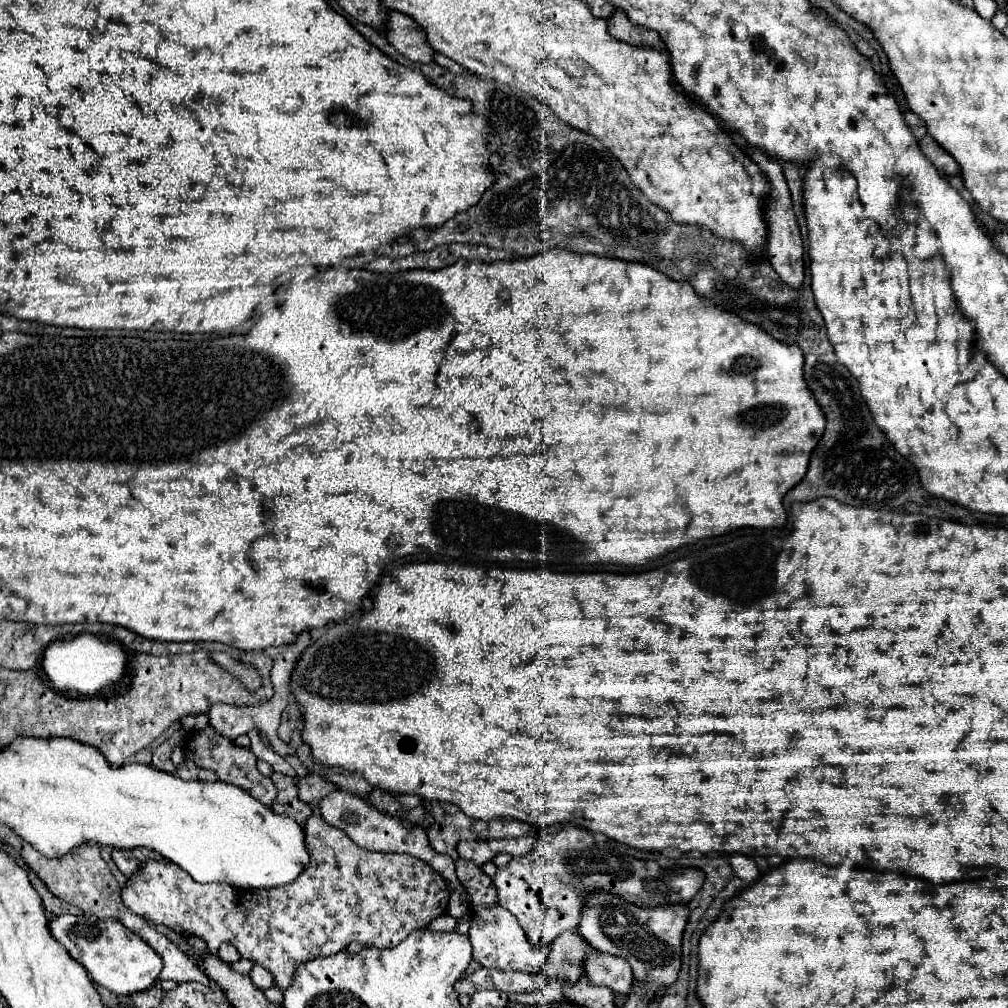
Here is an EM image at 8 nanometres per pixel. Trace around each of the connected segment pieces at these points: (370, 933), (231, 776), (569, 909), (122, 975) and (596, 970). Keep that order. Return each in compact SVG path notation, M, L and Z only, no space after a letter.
M312 815L307 820L305 834L311 864L287 886L243 892L229 884L199 884L169 860L147 860L147 864L143 864L143 868L139 868L139 872L135 872L135 876L131 876L121 888L121 900L131 912L151 920L153 924L165 924L171 930L177 928L203 938L213 954L219 952L221 944L233 944L241 958L249 958L255 964L271 970L275 984L281 990L287 988L287 974L293 972L289 968L297 968L301 962L317 956L331 956L345 950L351 942L393 948L401 944L415 928L425 928L435 918L447 914L447 884L427 862L409 854L385 854L359 848L343 830L323 822L321 816Z
M205 726L203 730L195 732L193 738L189 734L187 740L185 740L185 744L183 744L183 754L185 754L187 760L193 760L199 768L213 770L219 776L221 782L235 784L235 786L251 792L265 806L273 804L273 800L277 796L277 788L275 788L275 784L267 776L263 776L257 770L257 758L253 756L253 752L247 750L247 748L239 748L237 744L233 744L231 738L225 738L225 736L217 734L211 726Z
M563 826L561 832L547 840L537 840L535 846L523 856L523 858L511 858L507 864L507 878L493 878L493 884L497 888L497 898L503 908L507 908L521 924L521 928L527 934L527 940L533 946L551 946L553 940L565 932L579 926L583 904L587 896L593 890L611 892L629 904L635 904L639 908L657 908L663 906L667 900L671 902L689 902L695 892L703 886L705 874L699 868L675 868L675 870L663 870L653 860L637 860L627 854L621 854L617 848L609 846L609 842L597 842L591 832L579 830L573 826Z
M61 914L55 916L49 926L57 942L67 948L73 960L83 964L91 980L119 996L149 990L157 982L159 972L163 970L161 956L153 952L153 948L145 940L141 940L141 936L135 936L131 930L123 928L119 920L99 920L93 916Z
M597 950L587 958L585 976L591 984L607 986L619 994L629 994L633 986L633 972L627 960L611 954L601 954Z

